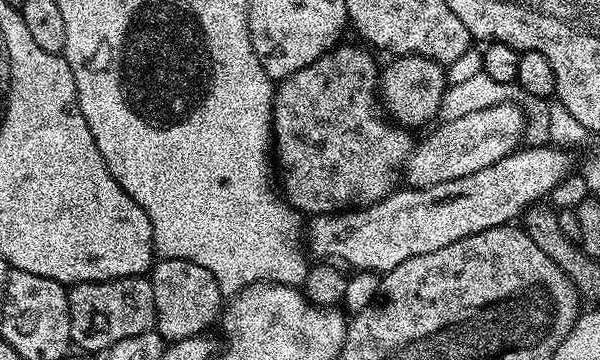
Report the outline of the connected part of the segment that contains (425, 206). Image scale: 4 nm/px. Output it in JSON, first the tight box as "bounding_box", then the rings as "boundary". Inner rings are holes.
{"bounding_box":[305,143,572,275],"boundary":[[[551,143],[528,144],[493,163],[493,167],[473,171],[473,175],[465,175],[461,179],[449,179],[449,183],[437,183],[427,189],[399,187],[371,205],[352,207],[338,213],[314,214],[305,225],[306,252],[320,262],[338,263],[351,271],[376,275],[388,273],[397,267],[397,263],[413,259],[413,255],[429,255],[429,251],[441,251],[441,247],[449,247],[449,243],[457,243],[457,239],[514,222],[528,206],[550,198],[554,188],[572,176],[571,157],[567,153],[570,152],[566,148],[558,148]]]}

